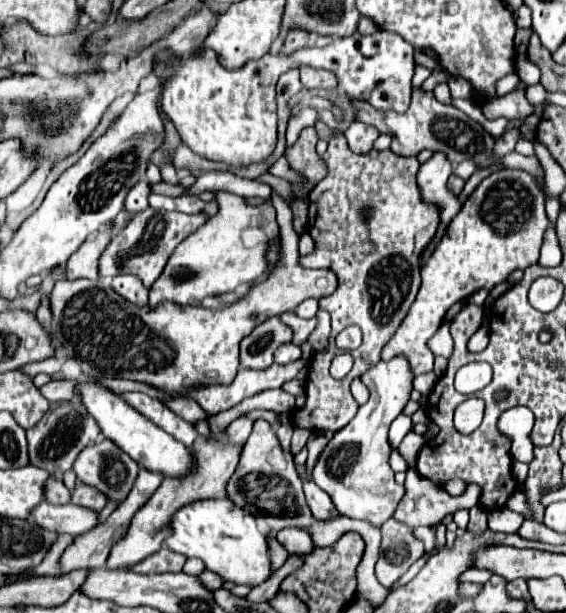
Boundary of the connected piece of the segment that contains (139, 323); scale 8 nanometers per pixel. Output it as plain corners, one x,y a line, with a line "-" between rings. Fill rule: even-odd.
272,191
270,203
276,207
278,213
278,225
280,225
280,237
282,237
282,251
280,263
276,265
276,271
268,277
268,281
254,285
246,297
240,303
234,303
222,311
210,311
204,307
172,307
172,303
160,303
156,311
150,307
136,309
126,299
120,299
116,291
110,287
104,287
102,281
92,283
90,279
76,279
76,281
58,281
52,289
50,301
52,301
52,315
54,315
54,339
68,351
72,359
78,361
82,371
86,375
96,377
120,377
130,381
140,381
150,387
162,389
166,393
182,393
178,397
184,397
194,387
206,387
206,385
230,385
238,373
240,359
238,359
238,345
240,339
250,335
250,331
260,325
262,321
270,317
278,317
286,311
292,311
298,307
300,301
314,297
322,299
336,291
336,275
326,269
304,269
298,263
298,239
296,231
292,231
292,211
288,203

